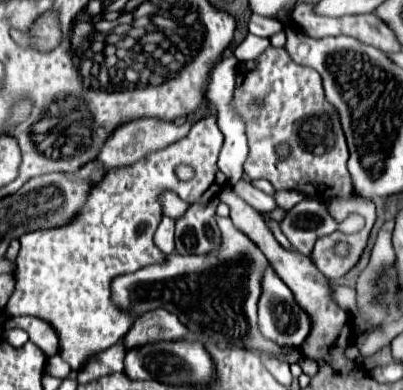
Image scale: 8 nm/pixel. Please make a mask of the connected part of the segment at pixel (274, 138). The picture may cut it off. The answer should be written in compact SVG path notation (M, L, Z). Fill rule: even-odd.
M283 48L265 50L259 58L251 62L243 62L239 66L239 74L235 74L235 98L231 102L235 106L235 112L243 118L247 126L247 140L249 140L249 158L245 162L245 174L253 178L265 178L273 184L275 190L297 190L303 192L305 198L315 198L319 202L331 202L333 198L361 198L355 194L351 176L347 172L347 142L341 130L339 114L331 108L327 110L327 100L321 86L321 76L307 66L295 64ZM261 98L261 108L253 108L253 100ZM287 144L289 156L281 158L277 154L277 146Z

